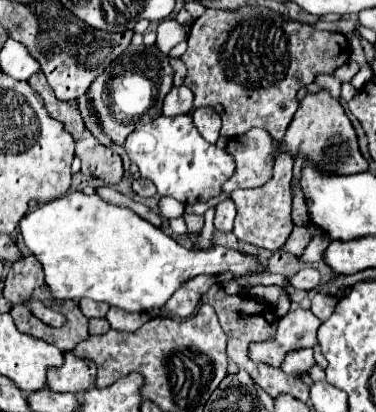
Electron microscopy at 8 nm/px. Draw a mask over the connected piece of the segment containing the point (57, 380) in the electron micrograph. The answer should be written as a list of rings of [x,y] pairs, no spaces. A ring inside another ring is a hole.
[[[72,351],[64,353],[62,367],[50,367],[48,371],[48,387],[52,391],[86,391],[96,377],[96,367],[90,359],[78,359]]]

